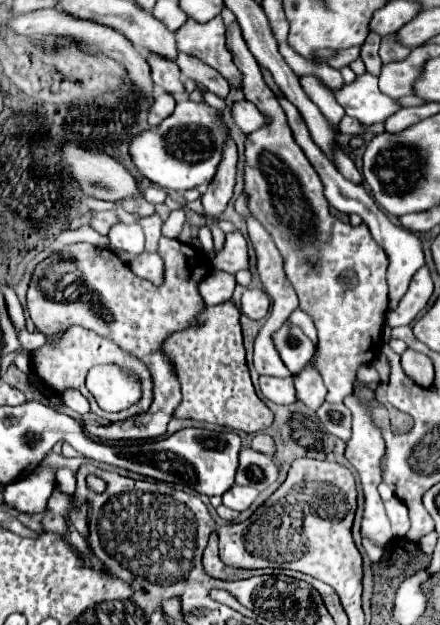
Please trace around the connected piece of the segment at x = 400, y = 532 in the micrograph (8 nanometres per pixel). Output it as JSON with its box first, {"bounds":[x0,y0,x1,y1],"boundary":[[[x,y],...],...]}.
{"bounds":[384,498,410,538],"boundary":[[[398,498],[388,500],[384,506],[386,506],[388,520],[390,520],[390,524],[392,524],[392,534],[394,534],[396,538],[402,538],[402,536],[408,532],[408,528],[410,528],[410,520],[408,520],[408,510],[406,510],[406,506],[404,506],[402,500],[398,500]]]}

